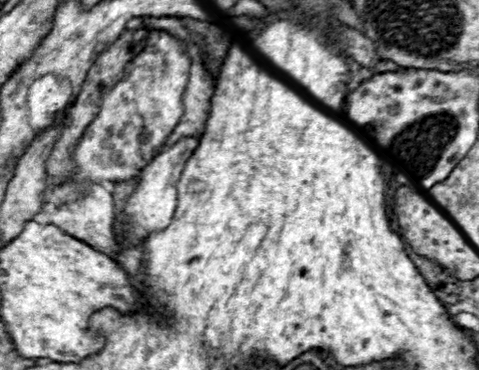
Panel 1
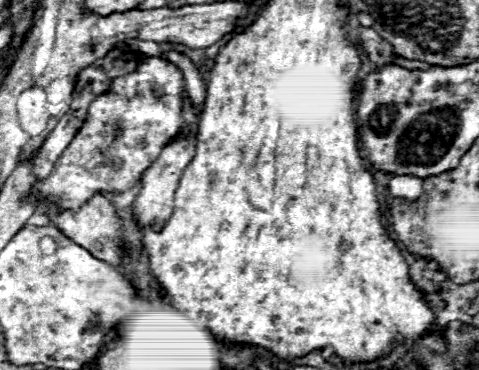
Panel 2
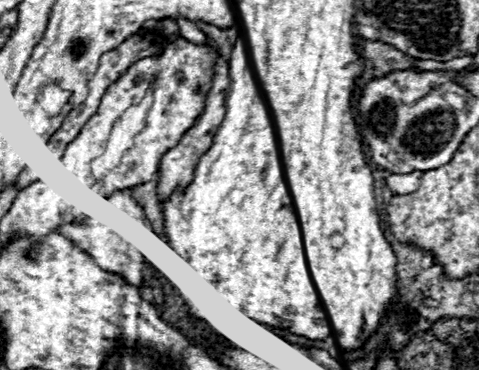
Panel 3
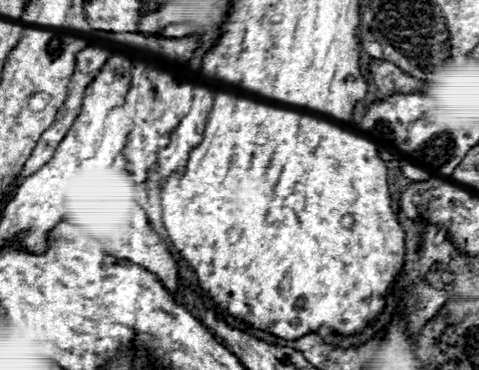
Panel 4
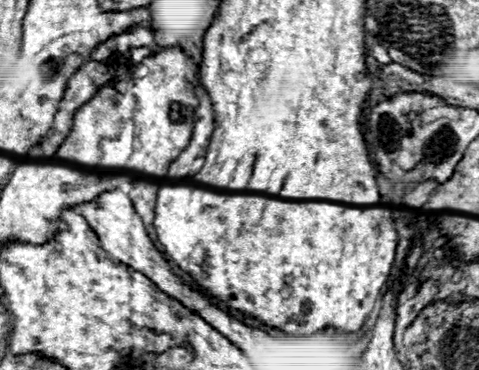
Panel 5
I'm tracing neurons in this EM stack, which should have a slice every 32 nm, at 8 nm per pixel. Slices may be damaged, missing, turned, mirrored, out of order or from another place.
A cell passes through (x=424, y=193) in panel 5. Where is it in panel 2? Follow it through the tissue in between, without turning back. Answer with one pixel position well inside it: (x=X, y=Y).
(x=409, y=188)

